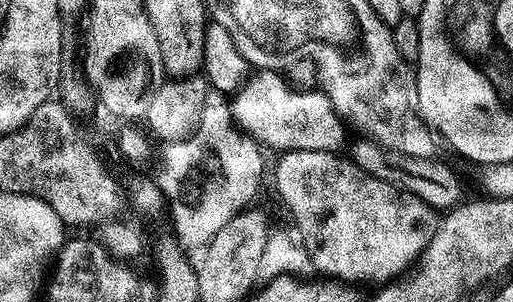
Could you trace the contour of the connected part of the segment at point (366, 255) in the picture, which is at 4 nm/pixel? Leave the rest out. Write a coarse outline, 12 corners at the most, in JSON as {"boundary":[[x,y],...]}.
{"boundary":[[329,150],[275,190],[320,275],[398,279],[437,211]]}

